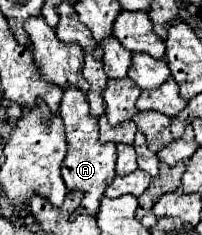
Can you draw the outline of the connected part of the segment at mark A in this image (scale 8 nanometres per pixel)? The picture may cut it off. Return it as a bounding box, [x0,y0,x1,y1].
[59,87,117,215]

